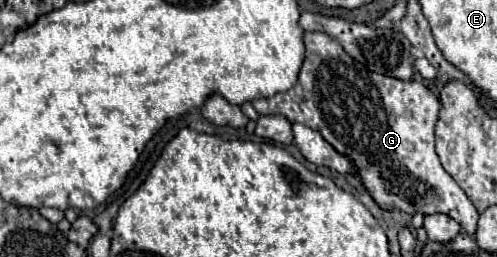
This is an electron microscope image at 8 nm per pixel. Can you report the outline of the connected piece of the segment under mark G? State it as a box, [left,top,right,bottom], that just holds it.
[252,32,478,236]

